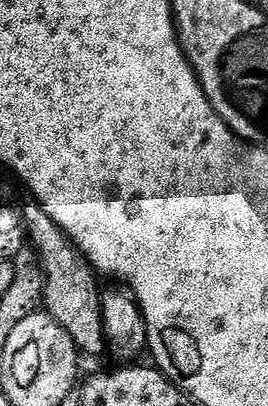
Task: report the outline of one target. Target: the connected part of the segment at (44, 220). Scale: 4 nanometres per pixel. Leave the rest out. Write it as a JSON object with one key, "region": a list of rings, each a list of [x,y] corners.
{"region":[[[28,198],[22,204],[22,215],[27,239],[40,255],[40,264],[44,267],[46,276],[46,290],[44,291],[43,311],[47,312],[70,338],[74,338],[74,346],[85,357],[105,355],[106,339],[104,336],[104,315],[100,305],[102,280],[91,262],[80,255],[80,251],[73,244],[72,239],[65,234],[42,210],[37,200]]]}

